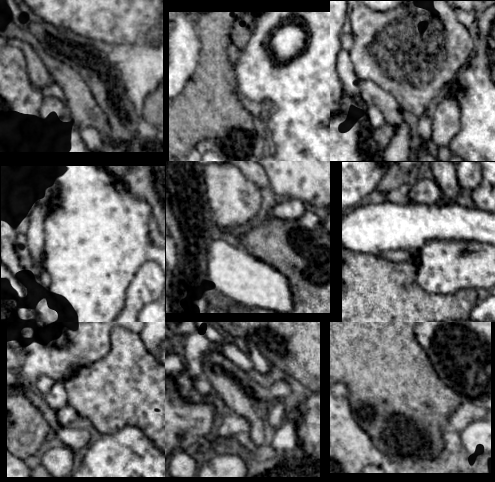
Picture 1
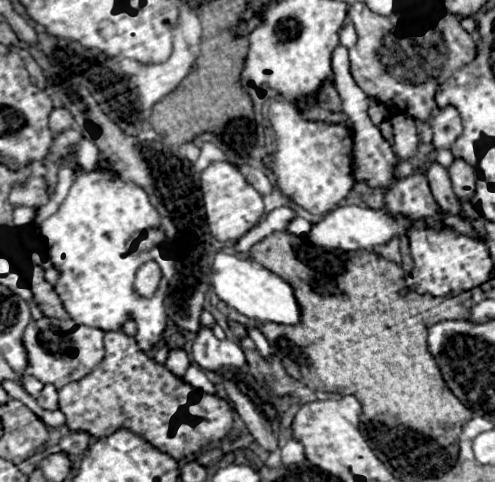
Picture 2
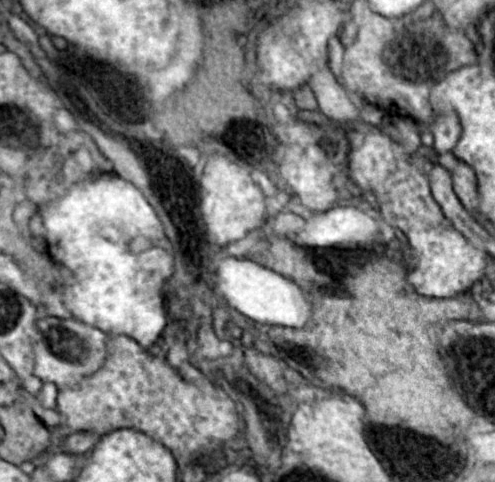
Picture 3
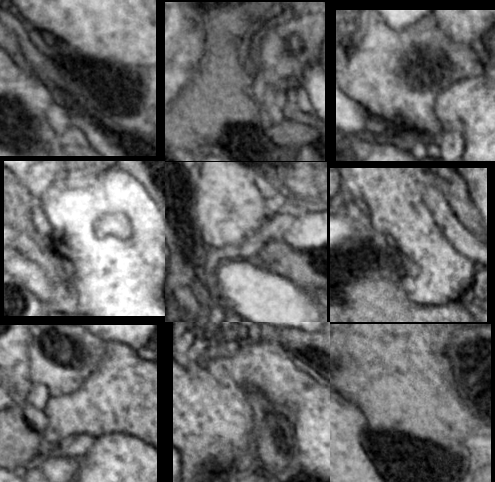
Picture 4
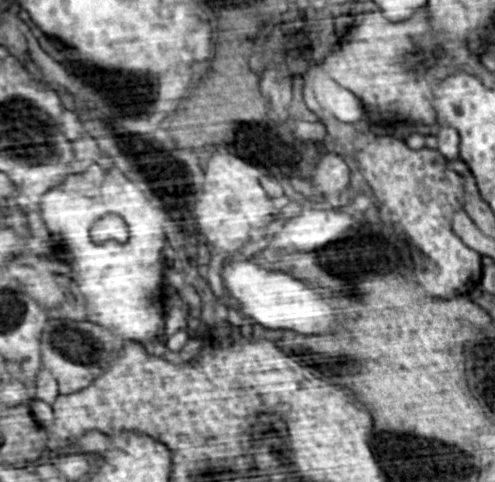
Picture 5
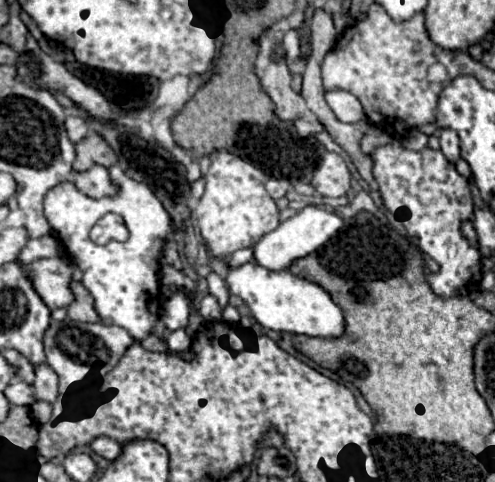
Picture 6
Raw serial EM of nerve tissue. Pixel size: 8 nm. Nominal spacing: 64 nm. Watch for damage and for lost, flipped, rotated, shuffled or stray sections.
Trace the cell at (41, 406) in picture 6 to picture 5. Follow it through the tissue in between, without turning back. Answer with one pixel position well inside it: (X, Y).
(44, 415)

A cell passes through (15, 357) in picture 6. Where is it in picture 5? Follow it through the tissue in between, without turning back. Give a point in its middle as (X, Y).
(15, 369)

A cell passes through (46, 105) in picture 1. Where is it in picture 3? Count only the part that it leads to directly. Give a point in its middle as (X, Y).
(63, 121)

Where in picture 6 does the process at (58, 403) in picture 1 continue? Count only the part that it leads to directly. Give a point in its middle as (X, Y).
(46, 388)

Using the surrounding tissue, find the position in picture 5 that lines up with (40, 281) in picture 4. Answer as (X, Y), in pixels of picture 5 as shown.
(37, 286)

